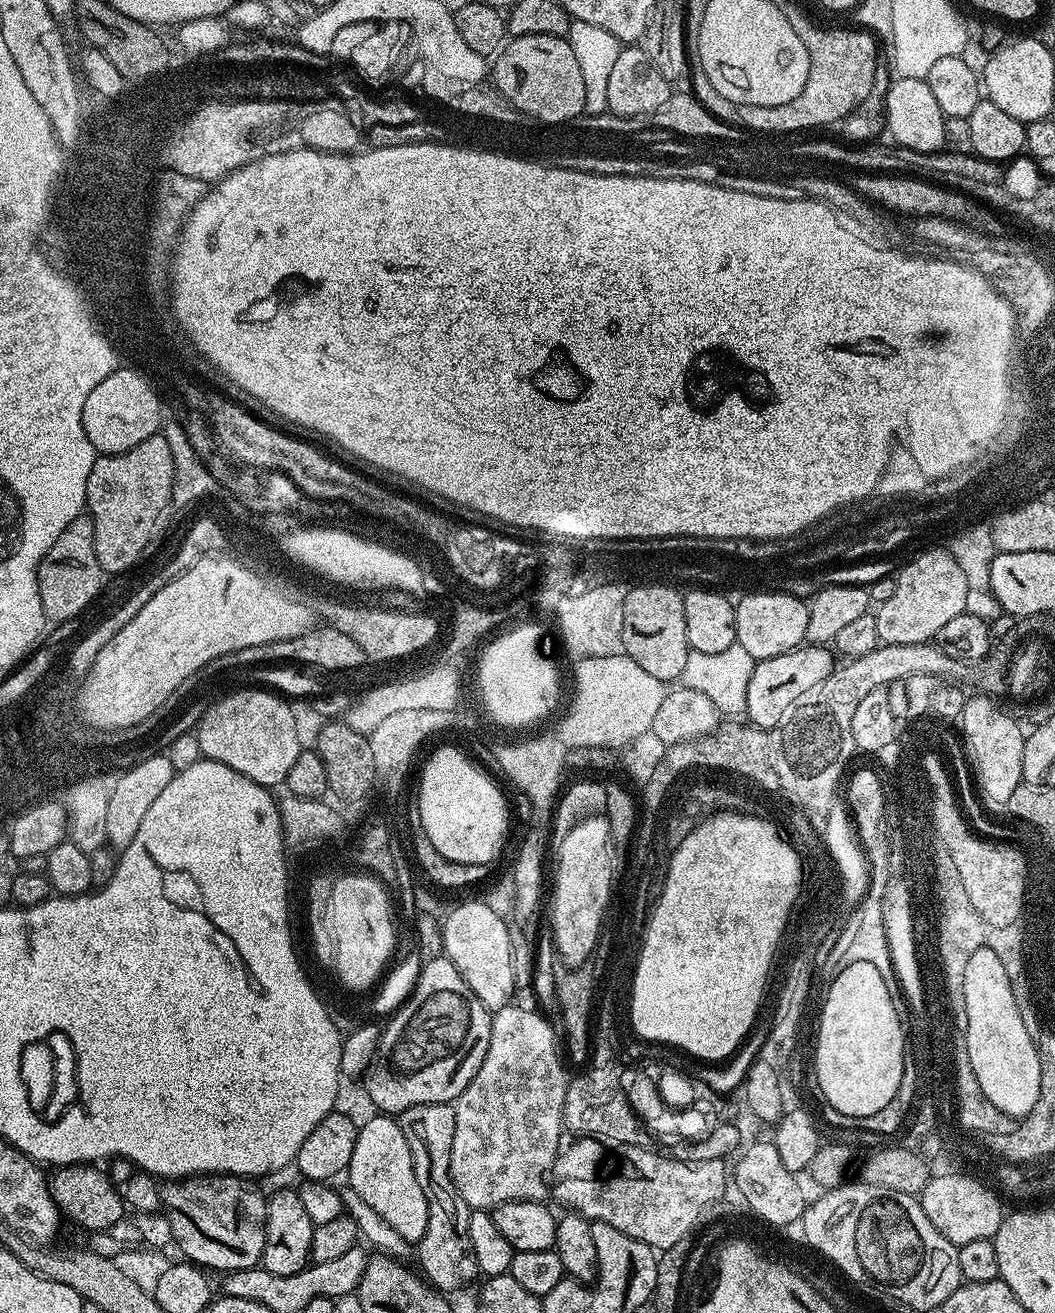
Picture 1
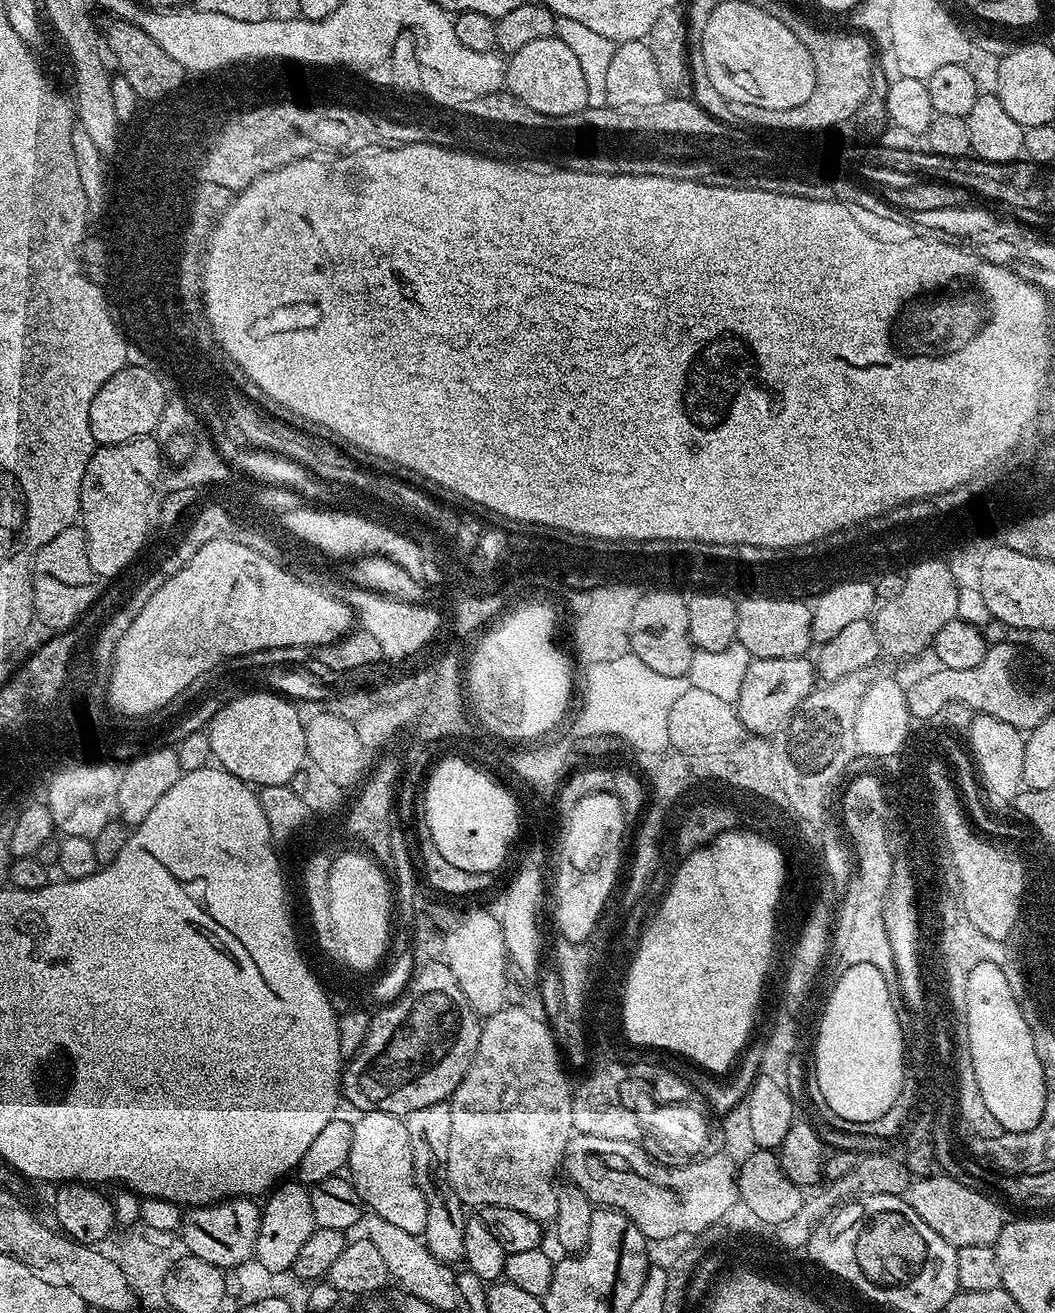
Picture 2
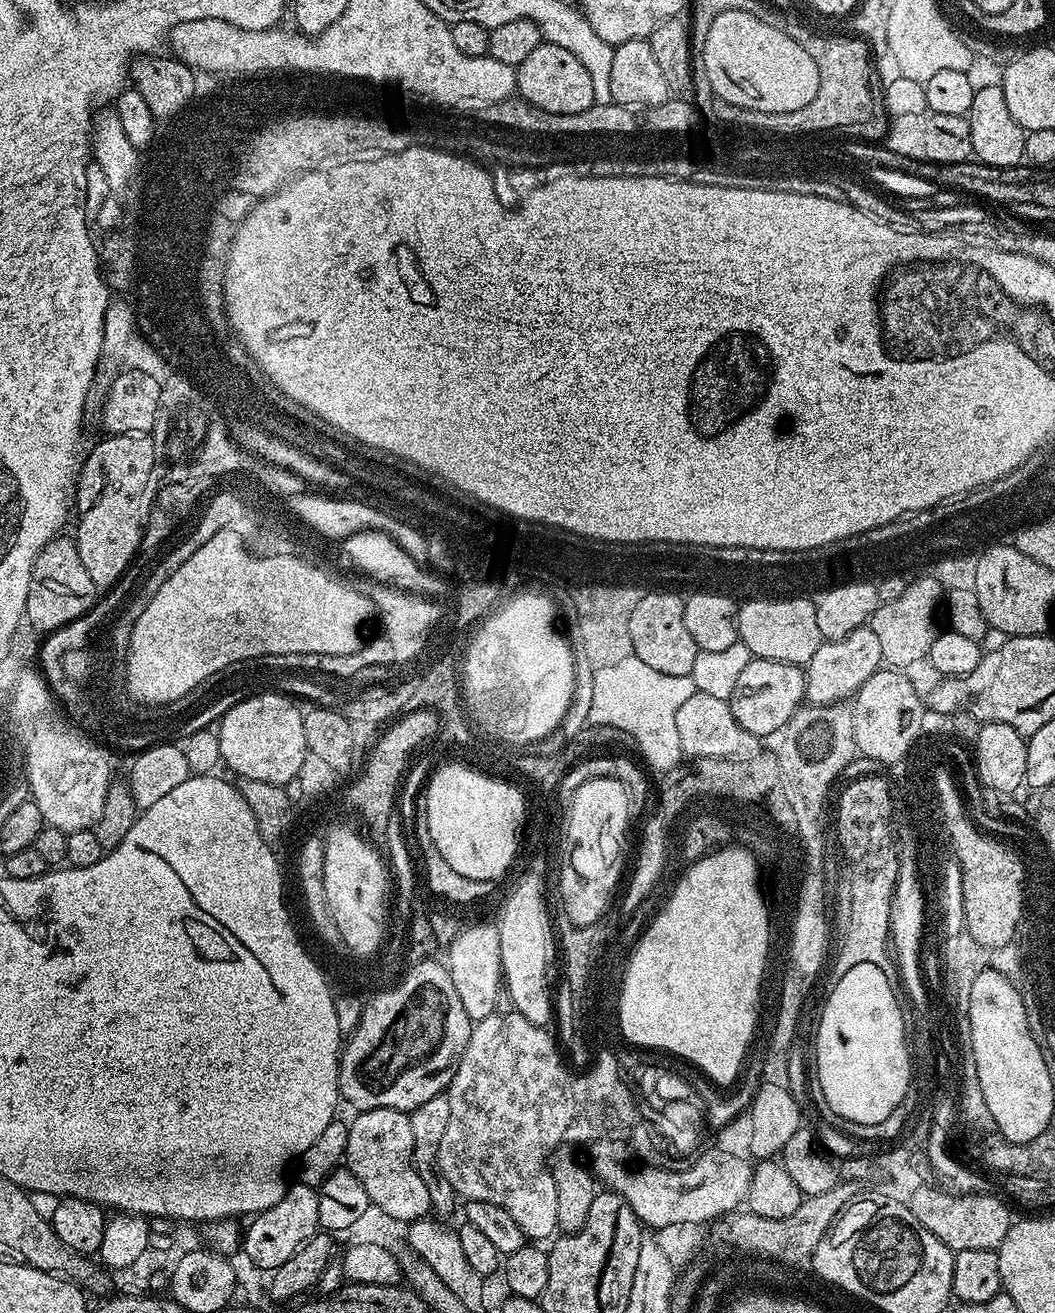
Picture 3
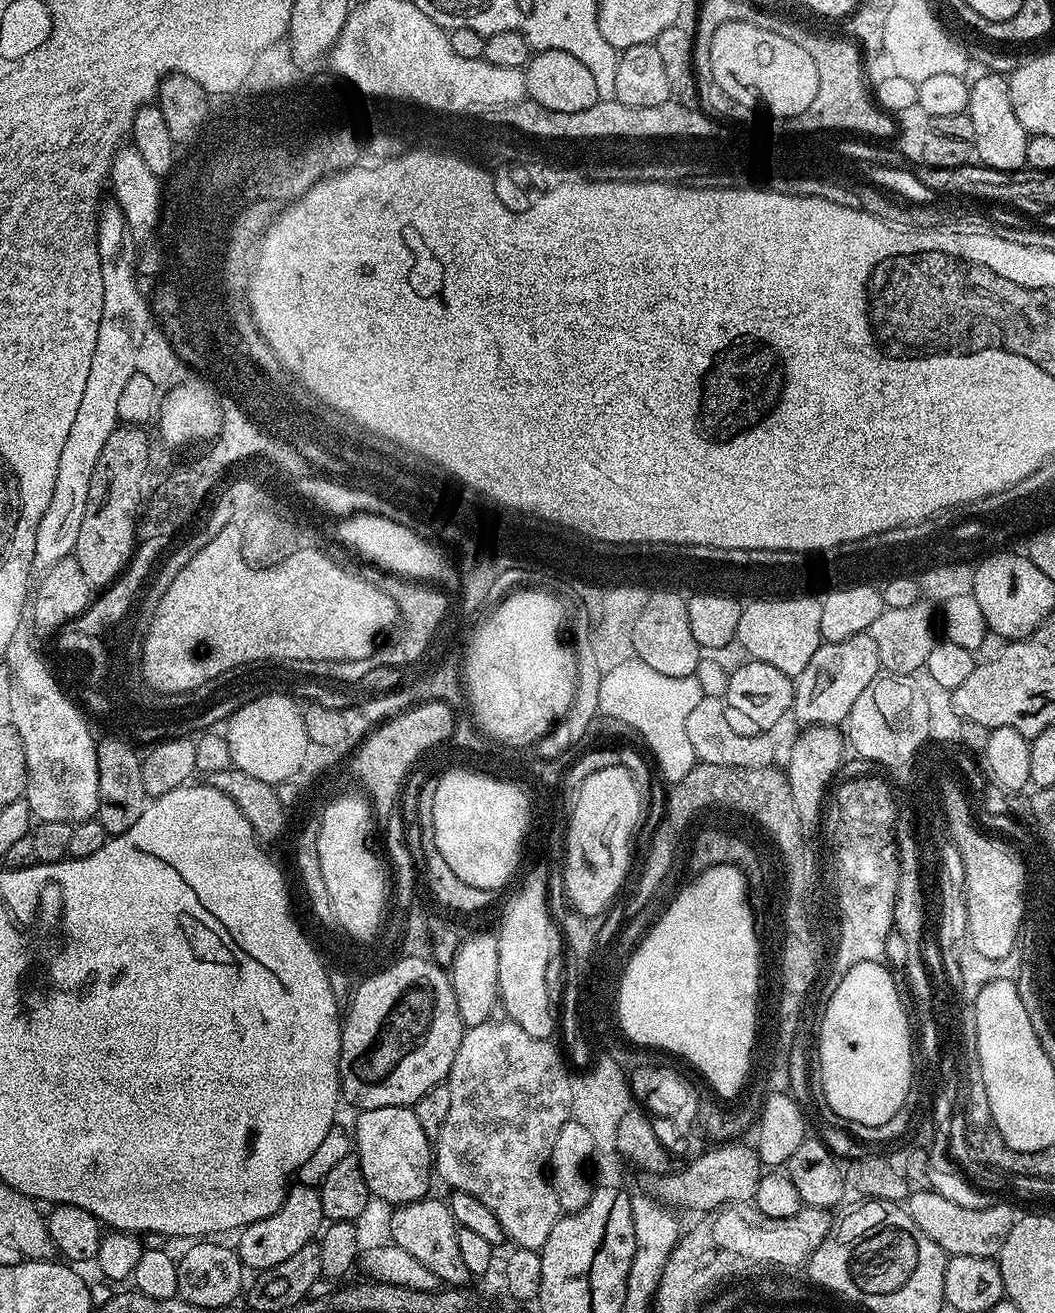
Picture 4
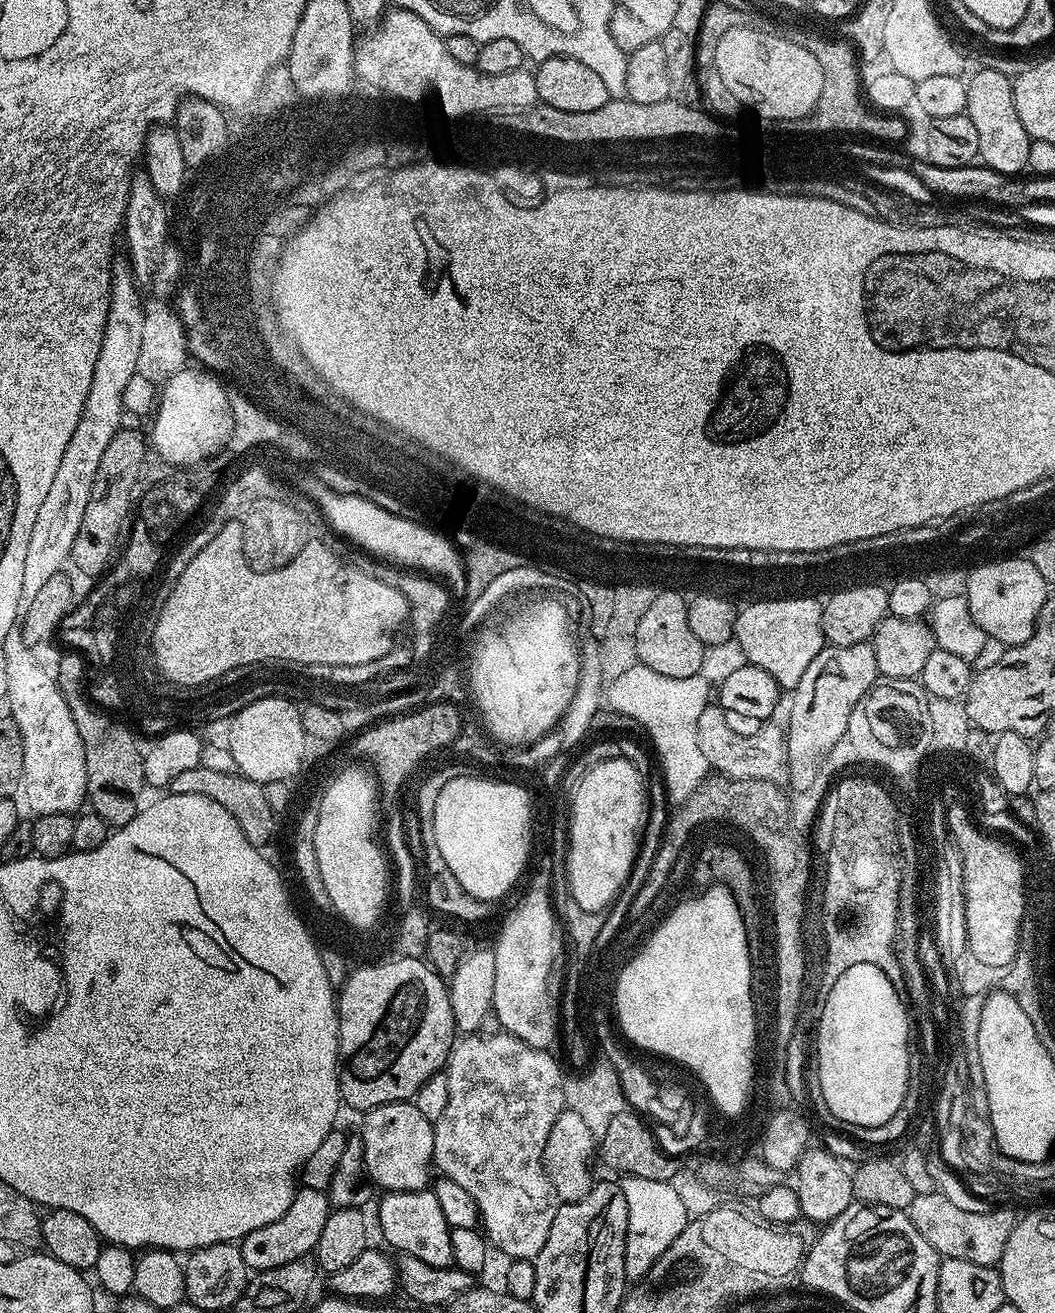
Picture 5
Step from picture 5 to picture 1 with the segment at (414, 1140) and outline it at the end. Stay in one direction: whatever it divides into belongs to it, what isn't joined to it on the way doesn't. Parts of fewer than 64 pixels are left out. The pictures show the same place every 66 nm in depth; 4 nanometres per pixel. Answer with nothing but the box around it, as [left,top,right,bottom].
[346,1114,428,1242]

